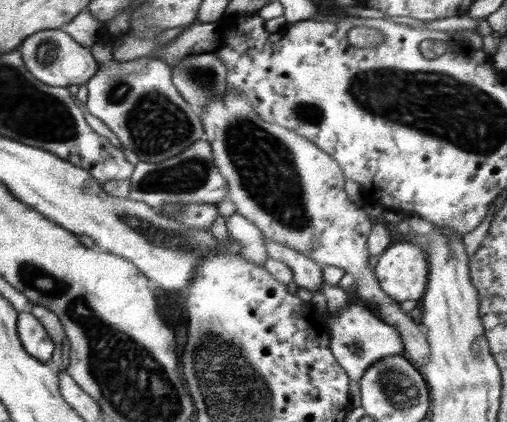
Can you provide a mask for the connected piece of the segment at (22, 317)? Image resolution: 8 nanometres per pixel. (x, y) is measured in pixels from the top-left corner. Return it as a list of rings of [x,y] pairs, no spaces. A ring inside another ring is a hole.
[[[20,312],[17,317],[17,333],[20,343],[28,352],[28,355],[35,357],[45,364],[50,361],[55,345],[48,337],[42,323],[30,312]]]

